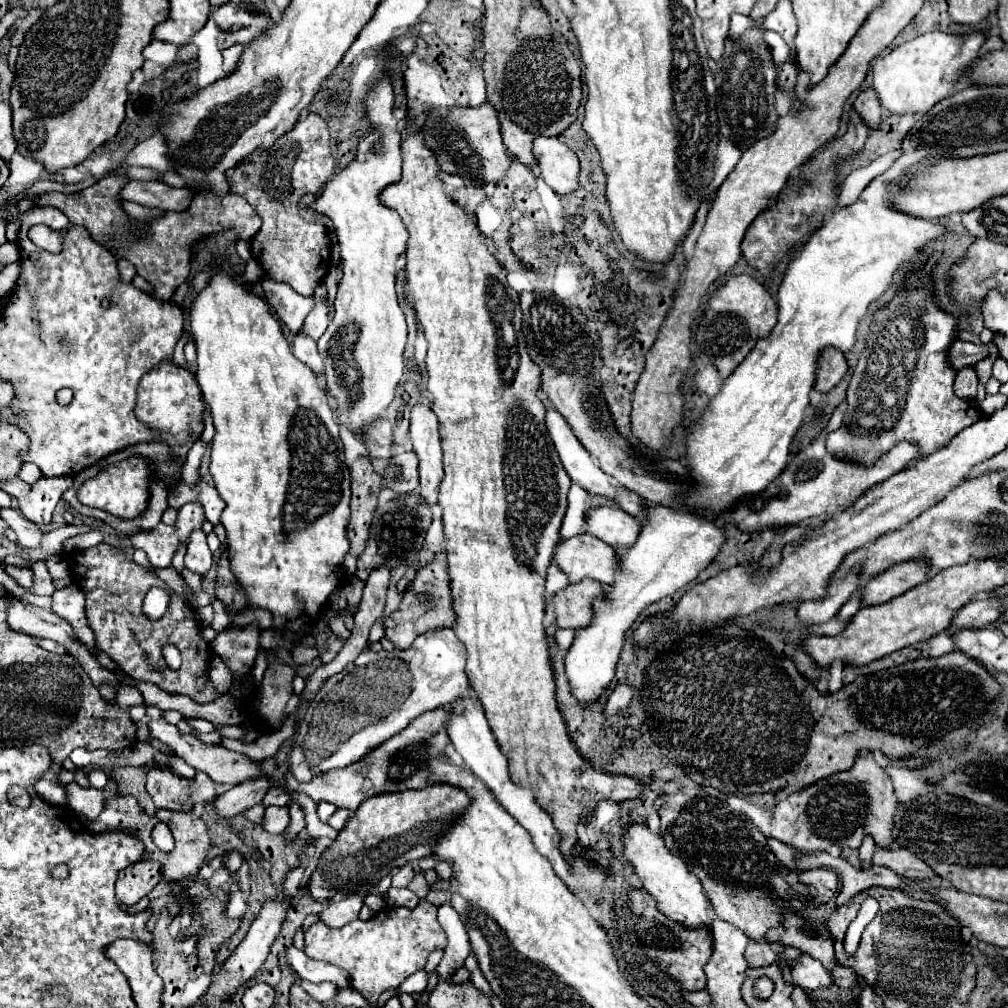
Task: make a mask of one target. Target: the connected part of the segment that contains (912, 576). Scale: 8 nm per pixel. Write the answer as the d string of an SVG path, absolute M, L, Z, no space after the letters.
M909 561L909 563L899 563L897 567L891 567L889 571L873 577L869 583L865 583L859 593L861 593L861 603L867 605L879 605L887 603L893 597L899 597L901 593L917 587L923 583L929 575L929 567L921 561Z

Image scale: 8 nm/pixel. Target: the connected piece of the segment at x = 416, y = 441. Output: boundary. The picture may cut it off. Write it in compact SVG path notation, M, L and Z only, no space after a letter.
M421 383L421 401L411 411L411 443L413 451L419 457L419 477L421 485L417 487L417 495L431 507L437 503L439 483L443 479L441 465L441 445L437 433L437 417L431 411L425 395L425 385Z

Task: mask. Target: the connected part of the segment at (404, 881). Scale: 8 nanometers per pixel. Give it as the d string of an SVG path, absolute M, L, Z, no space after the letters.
M403 865L395 875L393 875L393 887L407 887L413 881L413 867Z

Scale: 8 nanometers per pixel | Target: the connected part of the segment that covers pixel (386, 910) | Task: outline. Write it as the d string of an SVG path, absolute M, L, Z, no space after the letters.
M421 899L415 909L383 907L377 917L369 921L355 919L341 929L325 927L325 923L317 921L305 931L305 953L311 959L321 959L345 969L351 977L351 987L369 1003L375 1003L383 991L395 989L409 975L423 969L429 953L443 949L445 943L447 935L437 923L437 907L425 899Z

